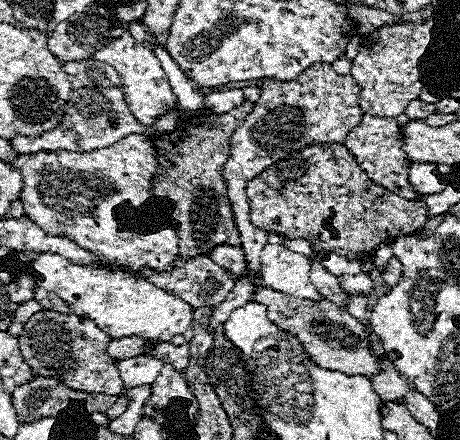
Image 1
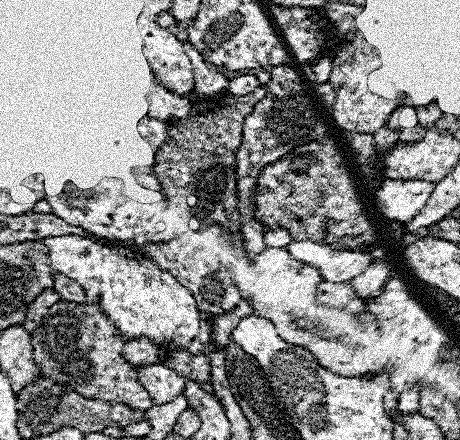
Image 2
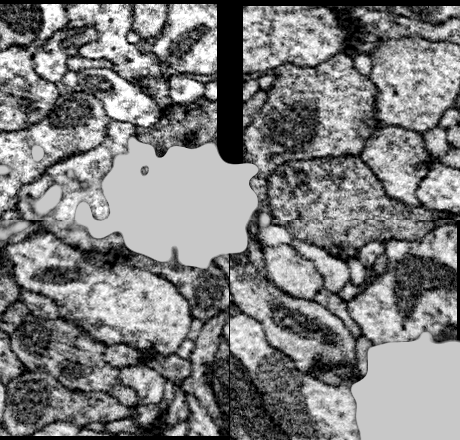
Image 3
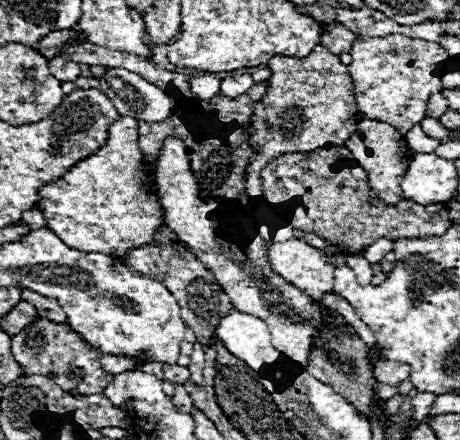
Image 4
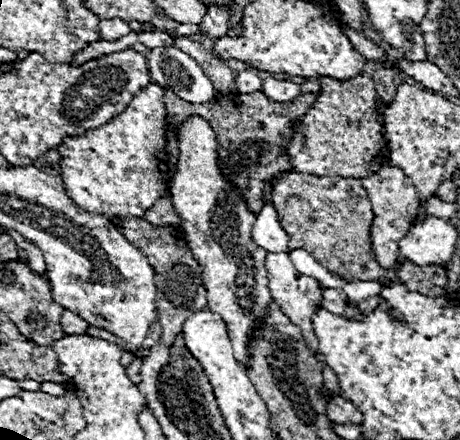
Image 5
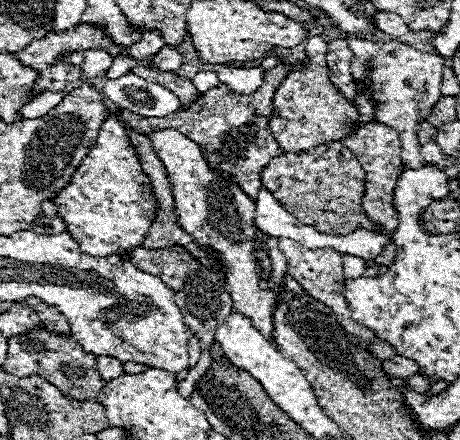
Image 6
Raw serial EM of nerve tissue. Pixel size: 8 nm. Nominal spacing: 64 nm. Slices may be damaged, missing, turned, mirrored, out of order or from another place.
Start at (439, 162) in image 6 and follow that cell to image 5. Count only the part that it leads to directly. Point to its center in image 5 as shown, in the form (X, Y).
(436, 208)

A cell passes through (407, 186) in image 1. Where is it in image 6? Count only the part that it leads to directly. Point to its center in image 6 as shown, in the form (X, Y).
(379, 150)

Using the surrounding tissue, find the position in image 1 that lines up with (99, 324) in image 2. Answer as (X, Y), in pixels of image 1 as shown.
(82, 330)

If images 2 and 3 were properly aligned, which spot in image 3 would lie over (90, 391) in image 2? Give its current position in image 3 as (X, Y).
(78, 386)

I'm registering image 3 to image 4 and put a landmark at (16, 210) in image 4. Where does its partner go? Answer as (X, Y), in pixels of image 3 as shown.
(1, 212)

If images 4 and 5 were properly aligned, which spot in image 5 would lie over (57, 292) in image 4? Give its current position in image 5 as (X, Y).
(43, 237)

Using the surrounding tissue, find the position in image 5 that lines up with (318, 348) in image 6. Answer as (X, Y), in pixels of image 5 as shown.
(275, 369)

